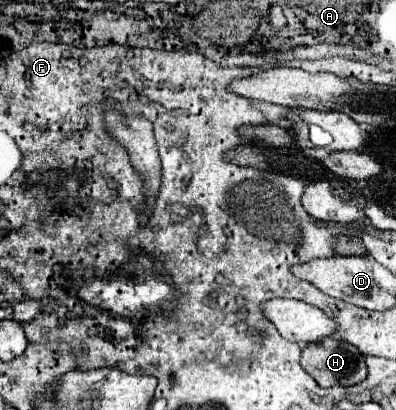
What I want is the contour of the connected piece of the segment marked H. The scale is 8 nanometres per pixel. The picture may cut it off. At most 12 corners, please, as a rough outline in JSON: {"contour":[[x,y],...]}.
{"contour":[[340,336],[302,350],[322,386],[354,386],[368,376],[364,356]]}

